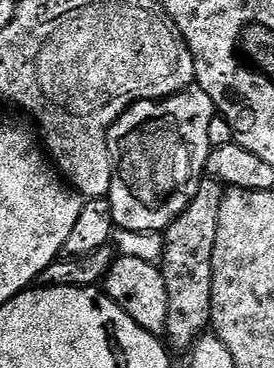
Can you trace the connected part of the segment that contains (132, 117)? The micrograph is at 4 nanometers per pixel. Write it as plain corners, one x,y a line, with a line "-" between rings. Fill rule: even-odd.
190,87
181,93
175,93
172,97
166,97
160,101
137,101
123,115
119,115
119,119
109,129
109,137
107,139
107,147
109,148
109,158
113,164
113,174
111,175
111,187
109,188
109,196
107,198
111,206
111,215
113,216
113,224
118,230
127,232
141,233
160,233
164,234
166,228
174,219
180,215
183,210
189,206
191,199
195,195
195,191
199,191
201,182
206,176
205,164
209,158
210,143
209,132
211,131
211,123
215,116
213,108
213,100
211,95
207,95
207,91

